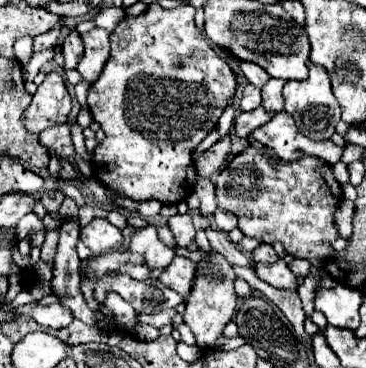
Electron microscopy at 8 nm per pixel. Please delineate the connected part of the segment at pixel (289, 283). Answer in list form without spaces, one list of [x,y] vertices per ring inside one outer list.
[[[279,259],[275,263],[257,263],[255,265],[255,273],[259,275],[259,279],[263,279],[265,283],[273,285],[273,287],[281,287],[281,289],[291,289],[297,291],[299,283],[297,283],[297,275],[289,269],[289,265]]]

